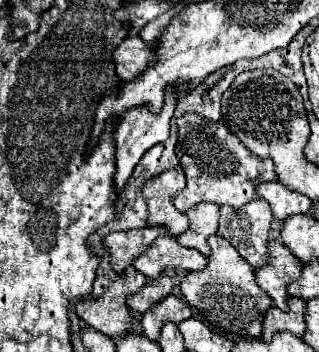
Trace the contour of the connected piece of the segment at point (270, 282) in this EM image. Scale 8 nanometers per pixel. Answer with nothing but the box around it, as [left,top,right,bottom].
[256,240,302,308]

